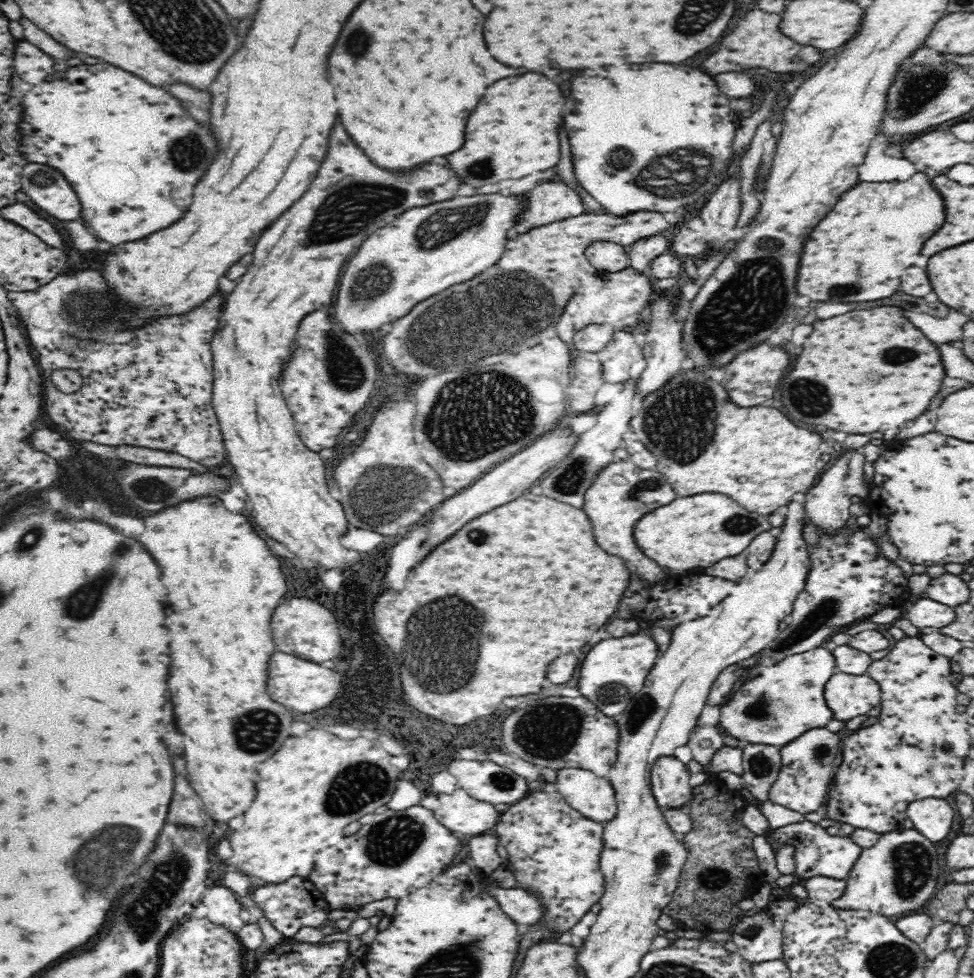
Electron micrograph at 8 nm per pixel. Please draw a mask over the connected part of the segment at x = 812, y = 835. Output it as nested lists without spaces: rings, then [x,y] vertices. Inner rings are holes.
[[[807,821],[795,822],[788,826],[773,828],[766,832],[765,838],[768,844],[780,844],[793,848],[795,862],[795,874],[800,878],[828,877],[845,880],[852,870],[854,863],[860,858],[863,850],[850,835],[830,835],[826,829],[818,823]]]

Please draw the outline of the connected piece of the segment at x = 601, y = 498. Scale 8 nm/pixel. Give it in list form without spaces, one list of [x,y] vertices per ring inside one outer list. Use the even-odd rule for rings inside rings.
[[[629,459],[612,461],[597,470],[594,480],[584,492],[584,502],[581,506],[590,518],[590,524],[594,528],[594,536],[608,554],[622,556],[624,560],[630,560],[636,566],[635,574],[638,581],[646,587],[664,584],[668,577],[666,572],[656,562],[649,558],[644,558],[640,554],[640,548],[636,546],[633,537],[633,528],[636,521],[652,508],[664,506],[670,500],[674,500],[674,487],[655,469],[638,468]],[[637,562],[637,564],[633,563]]]

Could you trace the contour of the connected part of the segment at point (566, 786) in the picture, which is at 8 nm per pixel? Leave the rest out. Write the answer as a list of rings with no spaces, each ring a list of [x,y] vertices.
[[[559,768],[551,788],[590,820],[607,823],[616,816],[617,800],[607,776],[598,776],[584,768]]]

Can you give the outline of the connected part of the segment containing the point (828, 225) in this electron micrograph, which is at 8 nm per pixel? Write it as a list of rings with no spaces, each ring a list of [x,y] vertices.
[[[917,172],[906,182],[882,182],[882,184],[872,184],[872,182],[864,182],[858,186],[851,187],[844,196],[840,196],[840,200],[836,202],[836,206],[828,212],[828,216],[824,216],[824,220],[820,220],[820,224],[816,224],[816,228],[812,228],[808,242],[804,242],[804,252],[800,254],[800,270],[798,270],[798,278],[796,278],[796,292],[800,296],[810,298],[812,302],[866,302],[866,300],[880,300],[886,296],[892,296],[900,284],[886,284],[886,282],[896,282],[902,276],[902,270],[912,266],[916,256],[920,254],[922,242],[926,238],[930,238],[938,226],[944,222],[944,206],[942,206],[942,198],[938,196],[938,192],[928,184],[928,178],[924,174]]]

